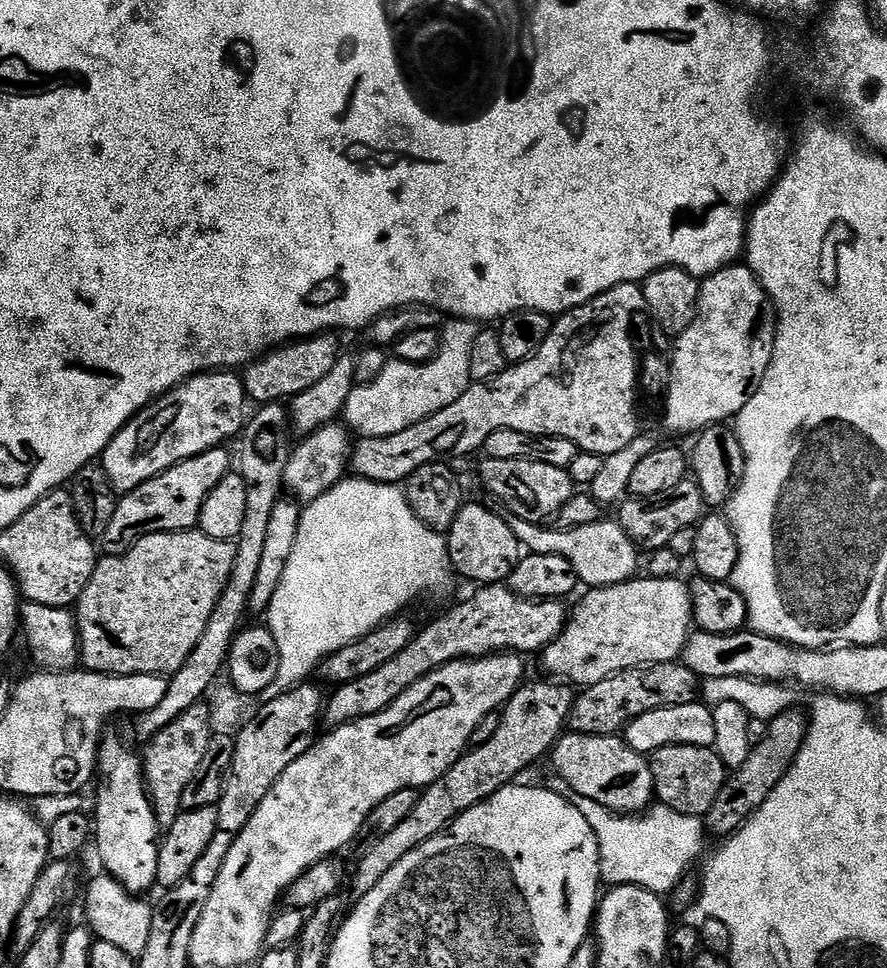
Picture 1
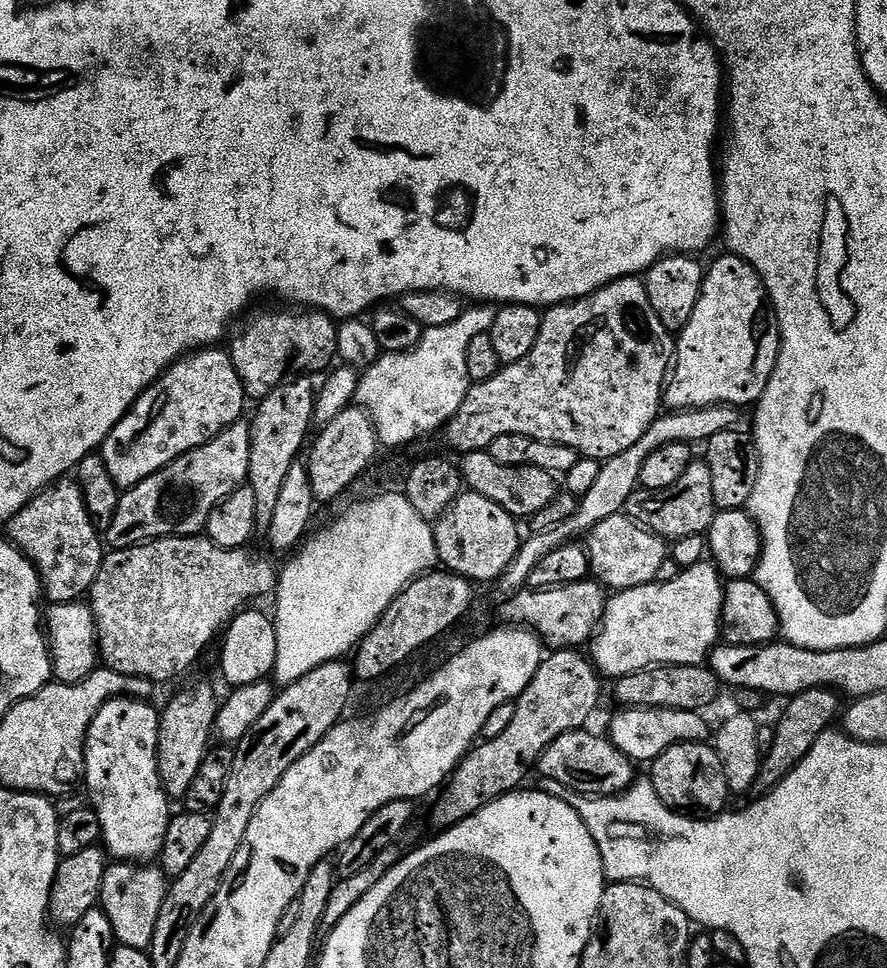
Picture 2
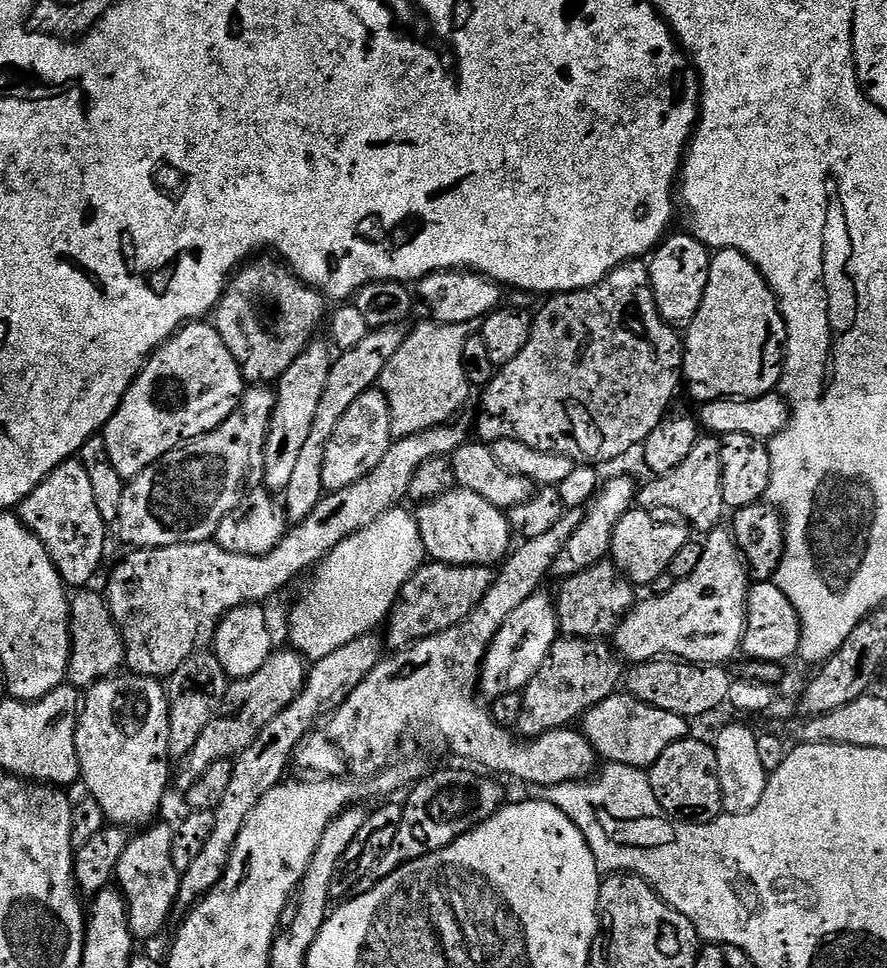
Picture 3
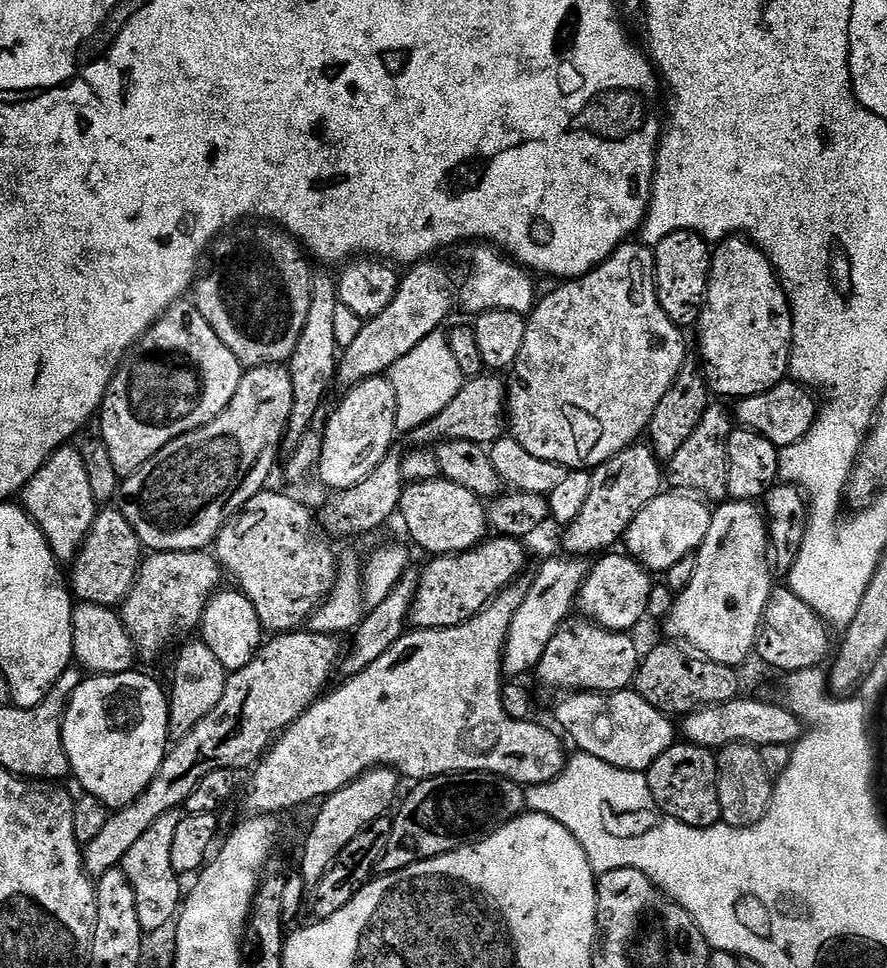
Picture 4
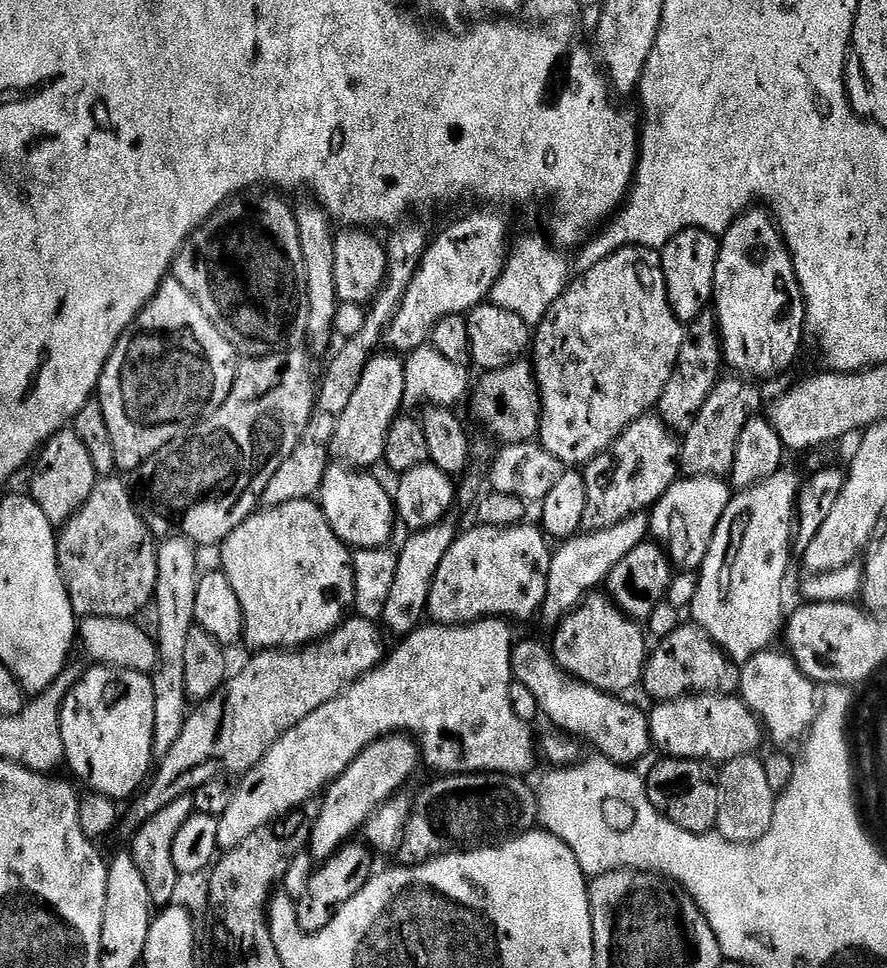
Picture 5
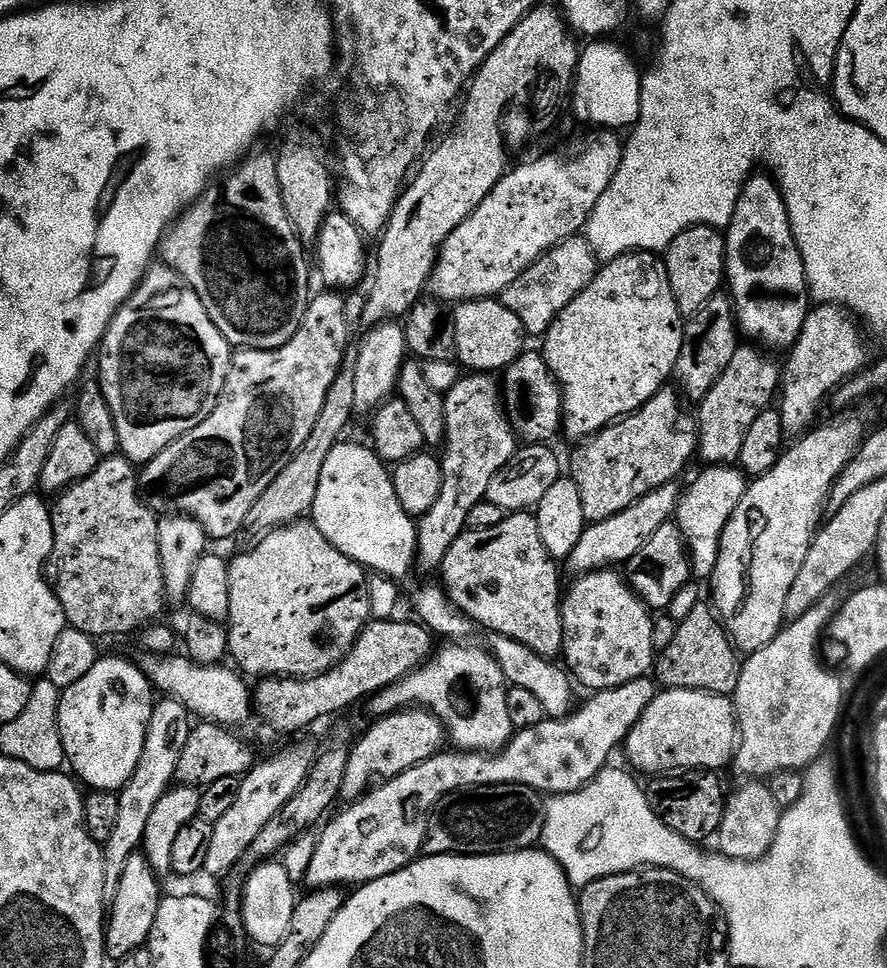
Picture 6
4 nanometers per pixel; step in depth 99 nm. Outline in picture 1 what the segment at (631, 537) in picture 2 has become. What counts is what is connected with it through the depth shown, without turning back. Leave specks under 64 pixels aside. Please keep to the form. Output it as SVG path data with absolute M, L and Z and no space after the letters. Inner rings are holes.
M509 515L507 517L510 530L519 538L521 545L531 554L558 554L574 566L577 581L589 589L605 588L621 584L633 579L636 572L636 555L638 549L626 530L615 519L605 518L594 522L590 526L577 528L557 528L555 526L541 526L530 522L526 518Z

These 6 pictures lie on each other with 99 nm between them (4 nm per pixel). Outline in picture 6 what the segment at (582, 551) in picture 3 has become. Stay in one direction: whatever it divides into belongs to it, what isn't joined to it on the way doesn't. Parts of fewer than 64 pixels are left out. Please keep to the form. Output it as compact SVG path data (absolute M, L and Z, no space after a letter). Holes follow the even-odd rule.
M668 391L654 394L643 408L577 447L580 449L572 456L570 478L578 486L578 494L582 494L582 514L588 524L600 524L638 502L638 498L673 483L692 456L694 460L700 442L697 417L684 409L679 391Z

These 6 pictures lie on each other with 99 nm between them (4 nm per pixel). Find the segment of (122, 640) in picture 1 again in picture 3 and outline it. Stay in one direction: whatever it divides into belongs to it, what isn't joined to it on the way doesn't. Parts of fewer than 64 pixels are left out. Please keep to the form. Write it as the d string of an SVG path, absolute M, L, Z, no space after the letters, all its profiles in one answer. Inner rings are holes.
M460 419L422 430L410 437L393 439L390 450L386 450L382 462L378 462L378 466L374 466L370 474L358 478L358 482L354 482L354 486L346 486L346 490L324 495L318 506L314 506L313 512L302 523L291 525L278 542L278 546L274 546L274 550L264 556L234 554L230 550L222 550L212 540L129 551L129 556L109 574L108 592L106 591L108 609L124 639L127 671L137 676L171 678L174 670L182 666L182 662L211 645L216 636L216 627L227 612L243 604L260 604L270 599L275 592L282 591L295 576L302 575L307 568L315 569L320 561L327 558L346 538L370 526L370 522L382 518L382 514L386 514L390 509L401 507L408 500L410 478L414 478L414 470L418 470L422 462L435 456L451 457L452 453L469 443L469 421L467 424Z

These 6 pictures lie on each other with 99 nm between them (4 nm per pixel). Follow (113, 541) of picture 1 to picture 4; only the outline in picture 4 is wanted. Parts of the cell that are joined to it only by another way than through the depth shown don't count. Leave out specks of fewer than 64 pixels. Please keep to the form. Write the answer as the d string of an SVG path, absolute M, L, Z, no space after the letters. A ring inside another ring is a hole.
M271 364L261 368L247 369L240 377L234 398L230 398L230 406L226 406L226 410L222 410L222 414L218 414L218 418L214 418L206 426L194 429L193 432L187 432L174 438L166 446L162 446L162 450L158 450L158 454L154 454L154 458L145 462L137 472L132 473L131 476L123 477L118 493L118 507L120 513L126 518L126 522L130 522L130 526L134 526L134 534L138 534L138 538L145 549L151 550L153 553L198 552L207 549L215 541L220 531L224 529L226 521L238 515L246 506L246 502L250 502L250 498L254 498L260 492L265 491L267 484L264 483L267 482L268 475L271 474L272 467L276 464L276 459L278 459L277 464L281 459L280 452L282 453L284 437L288 434L290 410L293 406L294 382L290 382L287 367Z

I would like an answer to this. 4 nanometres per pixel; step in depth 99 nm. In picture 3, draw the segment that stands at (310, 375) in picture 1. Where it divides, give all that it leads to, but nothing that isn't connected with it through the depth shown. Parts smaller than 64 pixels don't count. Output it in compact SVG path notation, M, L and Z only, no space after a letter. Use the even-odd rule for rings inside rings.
M264 254L229 279L214 309L214 327L238 362L245 381L252 386L268 386L290 370L290 362L308 348L319 328L321 331L326 320L324 304L325 297L298 279L287 264Z

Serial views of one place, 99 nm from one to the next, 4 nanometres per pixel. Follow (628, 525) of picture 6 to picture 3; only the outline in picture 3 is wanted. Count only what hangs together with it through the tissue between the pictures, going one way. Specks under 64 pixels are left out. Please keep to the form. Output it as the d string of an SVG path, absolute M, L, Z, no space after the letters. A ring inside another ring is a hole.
M541 590L534 593L530 598L526 598L526 602L522 602L522 606L518 606L514 610L514 614L510 614L510 618L506 618L506 622L502 622L502 630L498 630L498 634L494 634L494 638L488 647L488 653L485 654L484 662L480 666L478 681L479 691L483 695L485 692L488 698L520 692L530 683L532 676L538 674L538 666L542 666L542 662L546 662L546 654L550 654L550 646L554 646L554 642L558 638L556 602L551 595L547 596L546 592Z

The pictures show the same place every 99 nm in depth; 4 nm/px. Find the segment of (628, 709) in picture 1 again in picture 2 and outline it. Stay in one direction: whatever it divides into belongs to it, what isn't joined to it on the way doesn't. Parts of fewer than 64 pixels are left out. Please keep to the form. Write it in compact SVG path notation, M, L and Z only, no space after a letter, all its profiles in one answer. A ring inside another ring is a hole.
M662 664L643 668L615 681L616 700L624 708L669 708L700 712L716 696L722 685L711 668L698 664Z

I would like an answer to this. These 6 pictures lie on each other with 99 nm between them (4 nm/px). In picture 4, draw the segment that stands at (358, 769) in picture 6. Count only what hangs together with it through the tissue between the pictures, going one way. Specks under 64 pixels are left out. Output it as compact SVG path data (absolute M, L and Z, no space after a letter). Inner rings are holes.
M369 768L354 782L342 786L342 790L324 797L317 807L321 808L312 820L312 829L304 840L304 849L300 852L298 875L304 880L305 885L320 884L338 858L338 854L342 854L342 850L346 850L346 846L350 846L350 842L354 842L354 838L358 838L358 834L362 834L362 830L370 826L370 822L383 820L393 811L400 783L402 777L394 768Z

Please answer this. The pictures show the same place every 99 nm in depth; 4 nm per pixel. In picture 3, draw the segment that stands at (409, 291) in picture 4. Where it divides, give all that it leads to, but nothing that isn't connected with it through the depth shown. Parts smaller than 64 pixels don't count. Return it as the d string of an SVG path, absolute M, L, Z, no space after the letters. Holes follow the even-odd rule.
M404 324L374 328L369 331L366 338L362 338L362 342L358 342L358 346L340 352L333 359L330 366L330 378L326 378L326 387L324 387L318 411L314 413L310 435L296 459L290 483L282 493L282 507L289 525L302 523L313 512L314 506L318 506L318 502L326 495L322 486L322 461L326 458L326 446L330 446L330 437L334 435L338 422L342 422L346 410L350 410L350 406L354 406L354 402L358 402L362 394L373 391L377 387L383 368L390 358L398 353L398 348L402 346L405 337Z

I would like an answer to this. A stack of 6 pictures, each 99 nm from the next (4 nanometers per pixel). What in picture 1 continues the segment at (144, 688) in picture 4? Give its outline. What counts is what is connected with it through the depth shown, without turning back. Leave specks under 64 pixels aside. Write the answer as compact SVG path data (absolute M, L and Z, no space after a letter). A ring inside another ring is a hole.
M105 735L100 741L98 772L101 780L96 792L94 848L96 844L100 864L104 867L101 869L128 892L148 894L144 892L157 887L162 829L148 798L141 757L122 737Z

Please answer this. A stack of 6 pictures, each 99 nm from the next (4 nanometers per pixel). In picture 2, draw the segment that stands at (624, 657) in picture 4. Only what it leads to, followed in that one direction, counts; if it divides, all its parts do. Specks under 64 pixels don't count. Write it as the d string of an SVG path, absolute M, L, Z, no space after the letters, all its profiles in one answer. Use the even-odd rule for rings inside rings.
M556 650L540 661L530 686L514 701L510 726L506 726L498 738L477 743L443 785L440 801L432 808L432 820L440 824L441 829L453 828L498 797L517 791L528 771L531 768L533 771L541 754L553 742L562 738L562 734L579 732L587 725L584 723L600 704L602 677L591 659L582 653Z

